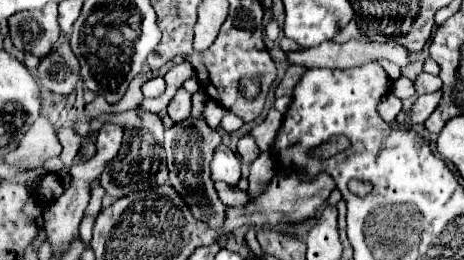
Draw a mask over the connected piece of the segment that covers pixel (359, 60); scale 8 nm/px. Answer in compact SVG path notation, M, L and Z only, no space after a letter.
M348 40L346 44L324 42L316 48L288 52L290 64L302 64L306 68L354 68L376 62L380 58L386 58L398 66L406 66L408 50L394 42L376 44L364 40Z

